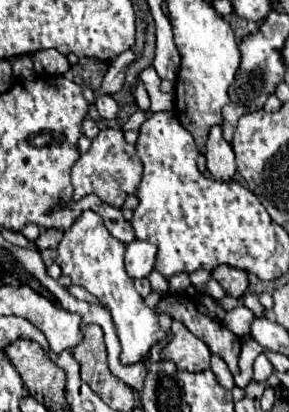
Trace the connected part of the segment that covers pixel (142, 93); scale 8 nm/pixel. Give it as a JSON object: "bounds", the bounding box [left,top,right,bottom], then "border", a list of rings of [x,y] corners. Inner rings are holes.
{"bounds":[134,80,150,112],"border":[[[138,80],[138,86],[136,86],[134,96],[136,96],[136,104],[138,104],[138,108],[144,110],[144,112],[148,112],[148,110],[150,110],[150,100],[148,100],[148,94],[146,94],[146,90],[144,90],[144,86],[142,86],[140,80]]]}

